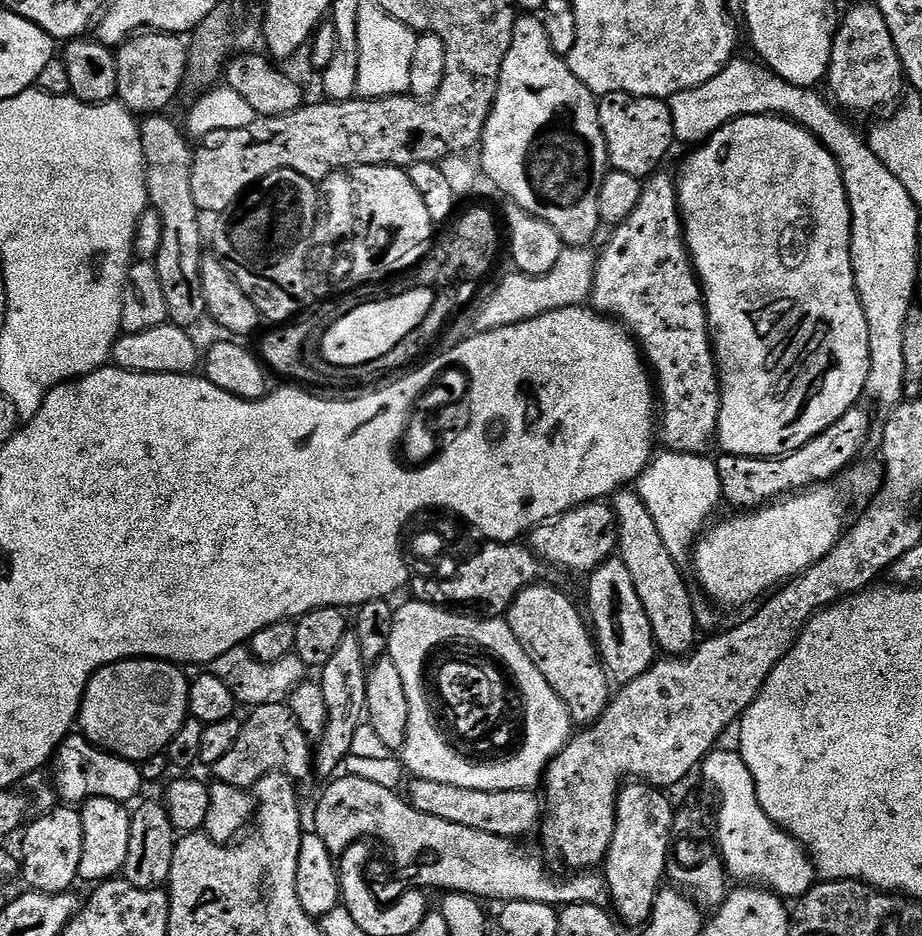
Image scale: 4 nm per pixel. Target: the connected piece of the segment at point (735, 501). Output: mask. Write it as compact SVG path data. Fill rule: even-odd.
M863 403L855 404L838 422L834 422L820 436L806 446L789 452L786 456L734 456L724 454L716 460L720 479L720 494L736 510L763 508L781 498L803 492L817 484L835 481L836 476L847 473L857 463L856 455L864 448L872 432L872 412Z

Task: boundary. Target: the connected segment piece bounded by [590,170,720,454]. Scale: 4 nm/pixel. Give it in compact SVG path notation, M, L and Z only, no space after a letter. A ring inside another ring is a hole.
M661 170L647 177L647 179L643 181L643 185L644 189L642 190L642 194L638 198L638 206L634 210L634 214L630 214L630 218L628 220L624 220L622 223L615 225L613 232L616 233L614 233L613 236L609 238L608 245L606 245L604 248L604 253L602 251L599 253L598 259L596 261L596 273L594 274L594 286L592 287L590 304L591 307L595 309L595 311L609 318L615 318L619 320L620 323L623 324L624 327L627 328L628 331L636 337L646 357L647 363L650 365L650 371L654 377L655 387L658 389L658 408L659 411L662 413L662 423L659 425L658 428L658 436L661 441L664 439L663 447L673 452L694 452L700 454L703 453L705 449L707 449L704 447L706 447L707 444L711 442L711 440L715 441L717 439L716 427L718 426L718 414L720 413L720 373L716 370L716 357L712 351L712 338L708 334L708 311L706 310L706 306L704 305L704 289L700 287L700 277L697 276L695 268L692 267L692 258L688 254L688 245L684 238L684 226L682 223L682 217L680 215L680 193L678 191L678 184L677 181L674 179L673 173L671 176L671 174L667 172L667 170Z

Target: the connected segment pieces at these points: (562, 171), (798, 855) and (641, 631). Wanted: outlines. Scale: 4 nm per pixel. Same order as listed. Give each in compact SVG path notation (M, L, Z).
M524 14L517 19L512 41L510 42L510 50L502 62L496 101L492 107L492 113L488 115L484 133L480 135L479 152L478 164L482 169L483 175L485 172L508 195L507 199L511 203L516 204L522 210L526 210L530 215L536 216L540 220L545 220L550 226L554 226L554 230L558 230L558 234L564 239L565 245L588 246L593 243L591 240L595 238L596 231L601 231L602 228L598 198L602 190L602 182L610 171L606 138L602 138L602 126L598 122L598 100L585 84L578 82L576 75L568 68L567 59L556 55L556 51L550 46L550 38L546 38L546 26L542 26L539 15Z
M723 746L717 747L705 756L702 765L703 771L705 782L716 791L716 796L720 799L720 809L714 812L714 836L717 841L720 839L718 850L722 855L729 877L736 882L747 882L752 886L766 888L781 898L807 897L808 891L812 889L813 883L817 879L816 869L813 868L804 845L799 844L784 829L779 828L766 814L766 810L762 810L762 806L758 802L756 783L739 751L732 749L731 752L730 749L723 748Z
M613 558L596 567L587 580L587 615L590 617L590 628L594 633L600 659L604 661L609 677L615 683L617 680L617 685L634 682L649 672L658 659L650 618L646 618L646 610L642 610L642 598L638 598L638 590L634 590L634 578L630 578L630 570L626 570L619 558Z

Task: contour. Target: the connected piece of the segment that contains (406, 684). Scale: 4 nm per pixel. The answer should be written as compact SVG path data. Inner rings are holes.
M413 599L411 603L395 609L392 633L388 639L390 659L394 666L398 666L398 674L402 674L402 686L406 690L408 703L408 729L402 749L405 769L417 780L446 782L446 786L460 786L462 790L523 792L535 789L535 784L545 779L553 758L567 746L574 735L574 721L562 698L558 698L550 682L542 678L538 666L534 666L534 662L528 657L518 638L514 638L514 630L510 630L507 619L469 619L464 614L455 616L444 608L435 608L432 602ZM468 638L480 640L480 644L488 644L488 648L496 648L496 652L500 652L500 656L504 656L504 660L508 660L508 664L515 669L519 684L523 685L524 695L528 696L528 744L522 746L522 750L518 750L507 760L481 762L465 756L463 751L453 747L440 731L436 714L430 706L426 706L422 695L422 658L432 652L432 644L444 646L449 642L459 642Z

